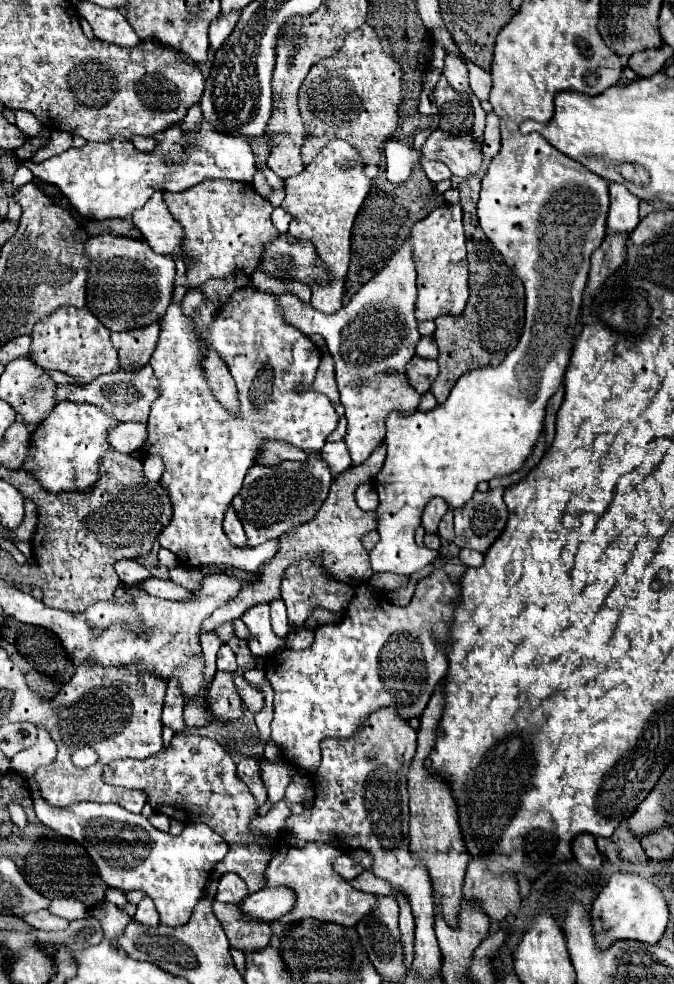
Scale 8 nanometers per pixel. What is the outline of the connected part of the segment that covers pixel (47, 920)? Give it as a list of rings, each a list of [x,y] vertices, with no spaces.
[[[39,910],[39,912],[27,912],[19,916],[23,922],[27,922],[31,928],[37,930],[65,930],[69,926],[69,920],[53,916],[47,910]]]

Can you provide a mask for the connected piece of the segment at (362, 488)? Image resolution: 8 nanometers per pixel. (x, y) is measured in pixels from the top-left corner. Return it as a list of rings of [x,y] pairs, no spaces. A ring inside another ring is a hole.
[[[370,483],[361,484],[355,492],[355,498],[358,506],[365,511],[375,511],[379,503],[375,487]]]

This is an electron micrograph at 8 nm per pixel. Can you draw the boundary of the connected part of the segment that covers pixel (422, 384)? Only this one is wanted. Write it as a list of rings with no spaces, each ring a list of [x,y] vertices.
[[[415,356],[411,364],[407,364],[407,376],[411,384],[415,384],[415,390],[421,394],[425,394],[431,388],[437,374],[439,374],[439,366],[435,360],[425,360]]]

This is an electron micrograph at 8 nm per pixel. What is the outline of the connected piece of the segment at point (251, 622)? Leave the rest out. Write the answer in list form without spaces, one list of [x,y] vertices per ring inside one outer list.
[[[259,604],[259,608],[251,608],[251,612],[247,612],[247,616],[241,616],[241,620],[249,628],[247,646],[253,656],[267,658],[285,646],[285,640],[273,636],[267,604]]]

